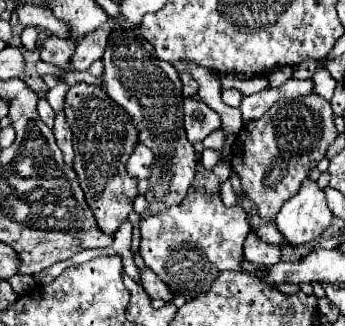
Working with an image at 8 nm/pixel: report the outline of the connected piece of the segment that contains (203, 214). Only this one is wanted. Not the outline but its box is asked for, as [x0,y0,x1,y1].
[140,160,250,300]

